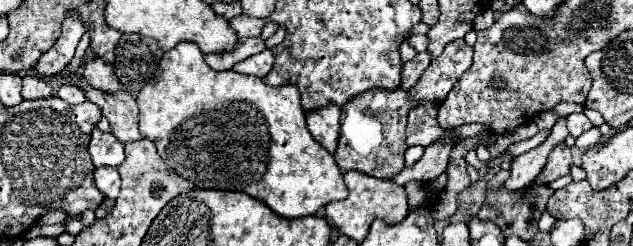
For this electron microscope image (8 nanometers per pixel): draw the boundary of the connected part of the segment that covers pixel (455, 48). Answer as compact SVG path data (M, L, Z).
M464 40L450 42L444 52L430 62L430 66L424 70L416 86L408 92L410 102L426 104L434 102L440 104L452 86L458 82L462 72L468 70L472 64L472 48L466 46Z

